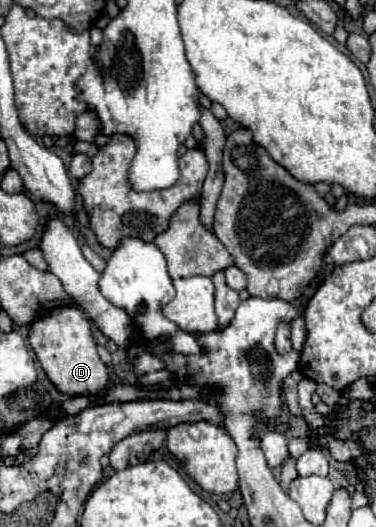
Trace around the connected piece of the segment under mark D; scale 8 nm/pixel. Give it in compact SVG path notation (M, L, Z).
M59 307L43 313L29 329L29 343L47 373L49 381L67 395L103 397L109 385L109 373L97 355L97 343L91 333L91 323L79 307Z

